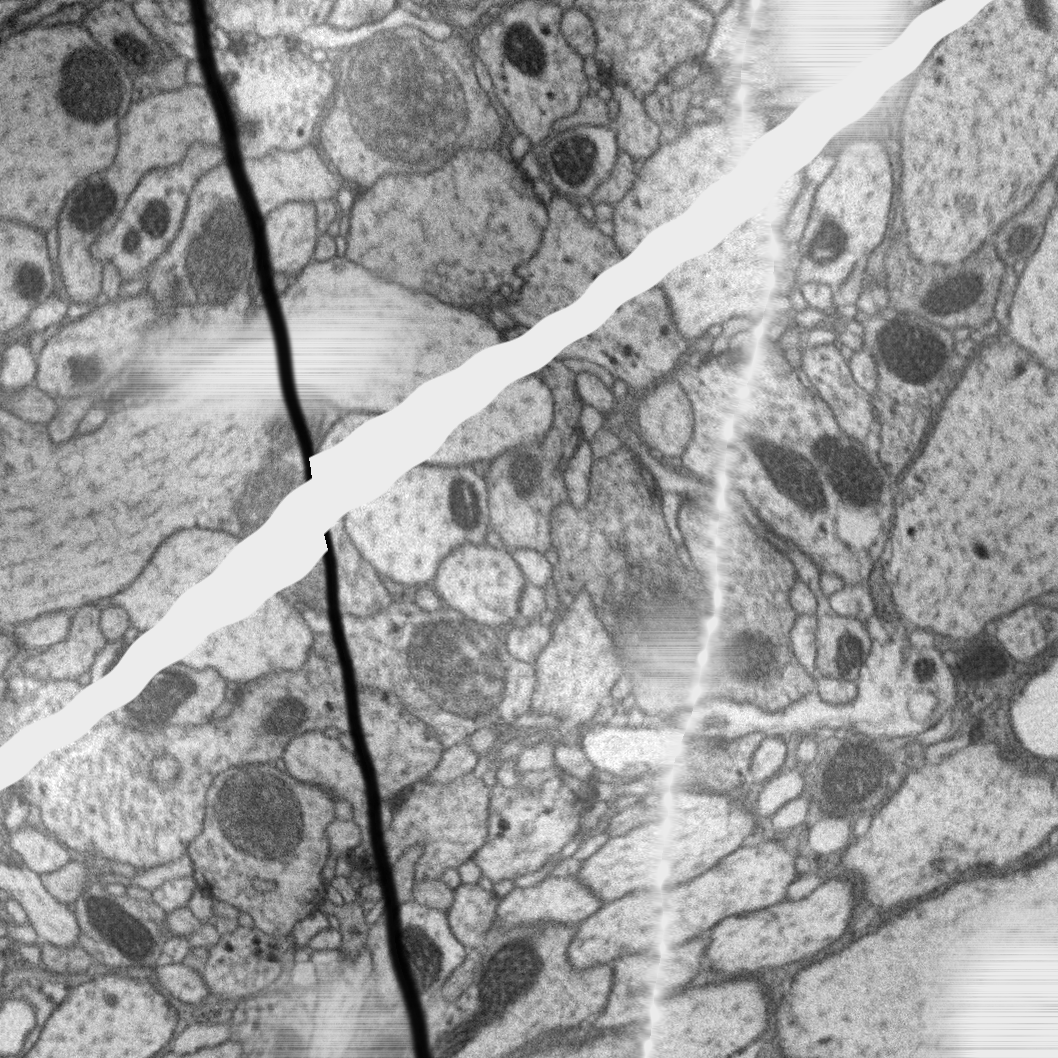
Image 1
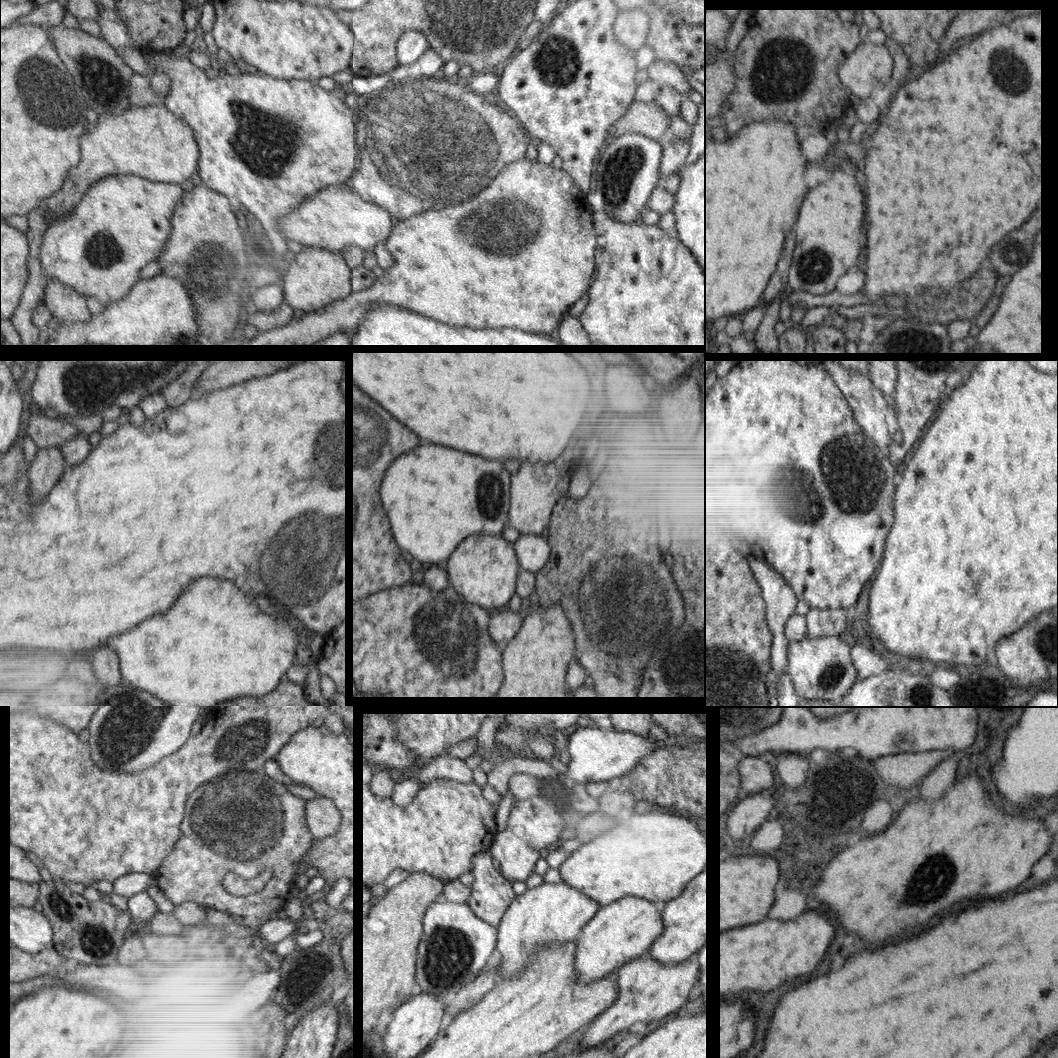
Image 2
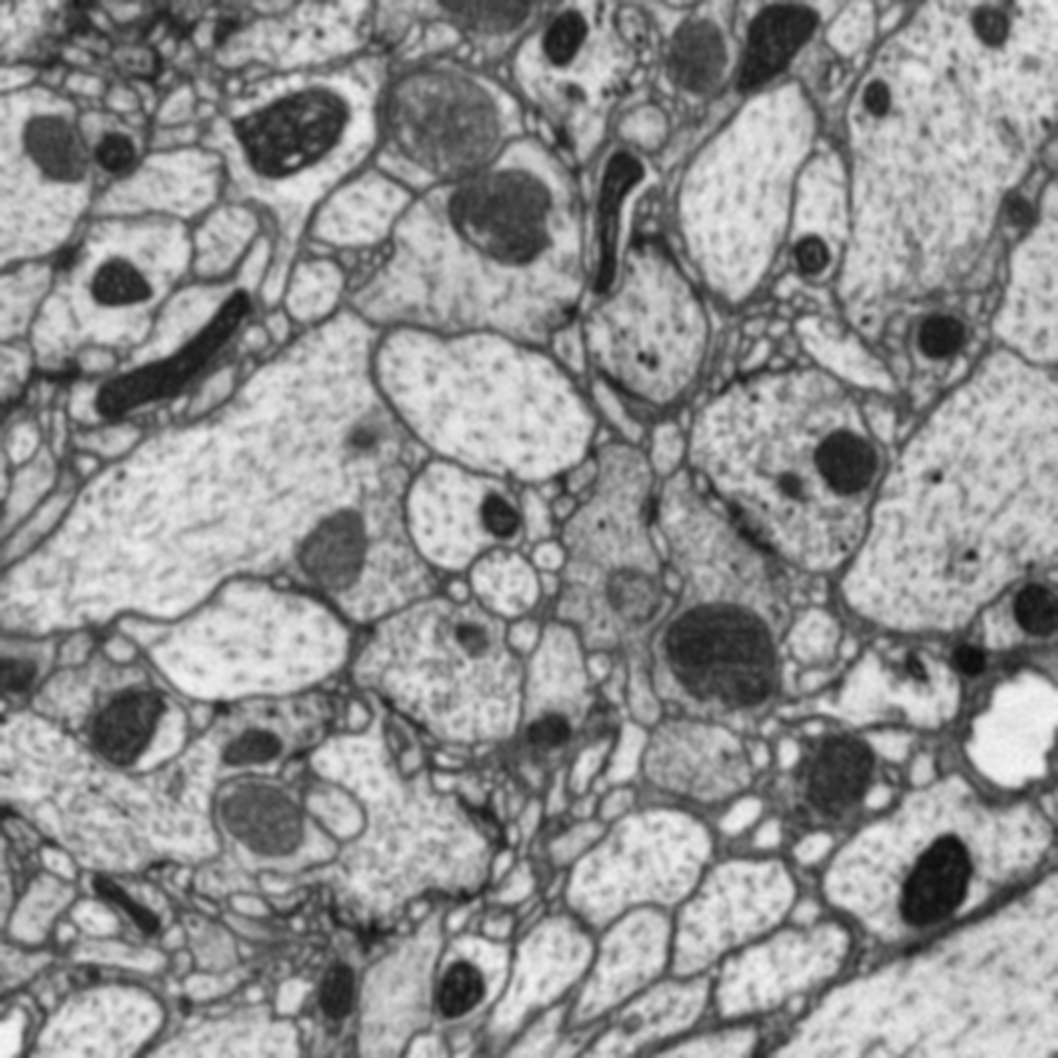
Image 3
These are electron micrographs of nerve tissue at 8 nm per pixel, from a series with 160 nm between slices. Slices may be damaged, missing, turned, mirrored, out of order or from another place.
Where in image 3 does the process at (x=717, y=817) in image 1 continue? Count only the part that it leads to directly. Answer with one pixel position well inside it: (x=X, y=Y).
(x=653, y=856)

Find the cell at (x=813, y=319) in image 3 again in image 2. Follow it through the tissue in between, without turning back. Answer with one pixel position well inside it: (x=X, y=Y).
(x=829, y=343)

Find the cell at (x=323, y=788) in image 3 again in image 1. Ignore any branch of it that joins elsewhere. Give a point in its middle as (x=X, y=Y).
(x=346, y=835)

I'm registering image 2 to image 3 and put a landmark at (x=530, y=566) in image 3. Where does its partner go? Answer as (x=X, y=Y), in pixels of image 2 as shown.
(x=518, y=566)

